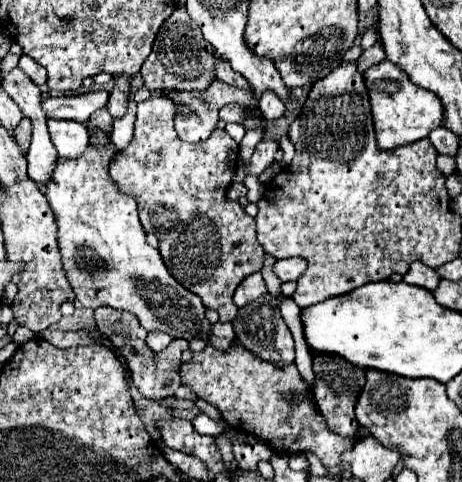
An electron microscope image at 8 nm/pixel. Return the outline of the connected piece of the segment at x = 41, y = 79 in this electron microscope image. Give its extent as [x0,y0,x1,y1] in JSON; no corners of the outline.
[18,55,46,87]

